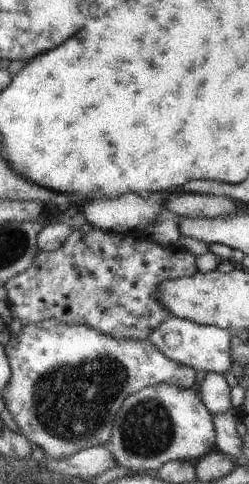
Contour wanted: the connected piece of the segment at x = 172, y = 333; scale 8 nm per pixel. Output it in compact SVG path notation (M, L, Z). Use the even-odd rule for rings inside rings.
M176 316L168 318L151 335L150 341L168 359L190 366L196 371L216 372L225 375L233 367L230 341L233 332L216 326L203 326Z

